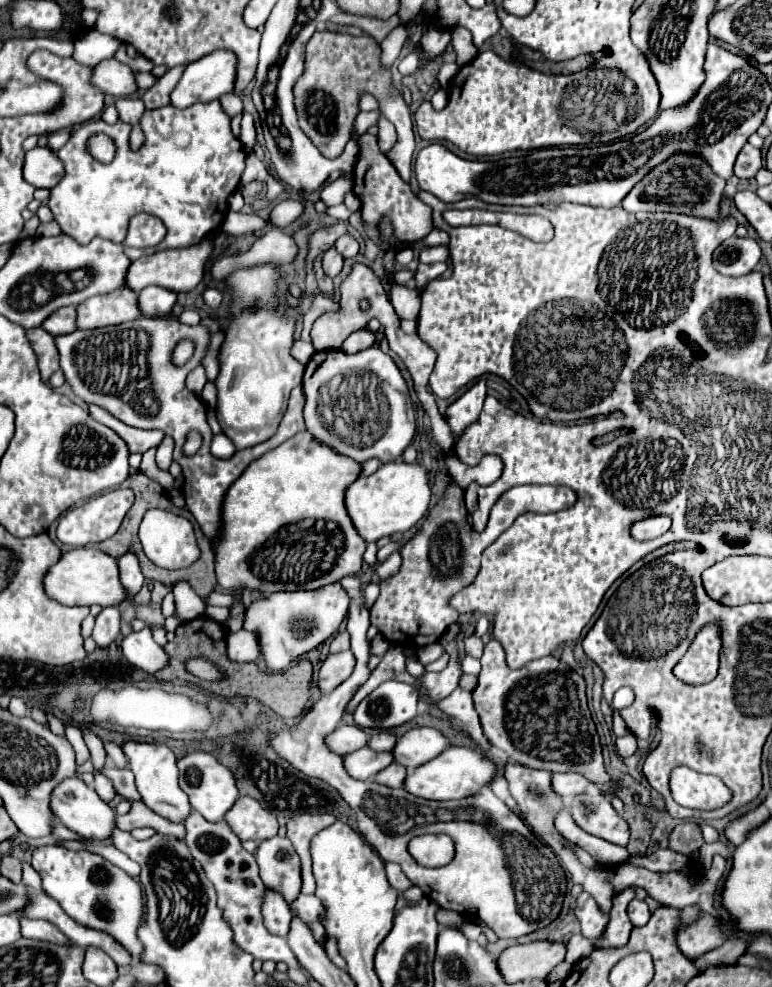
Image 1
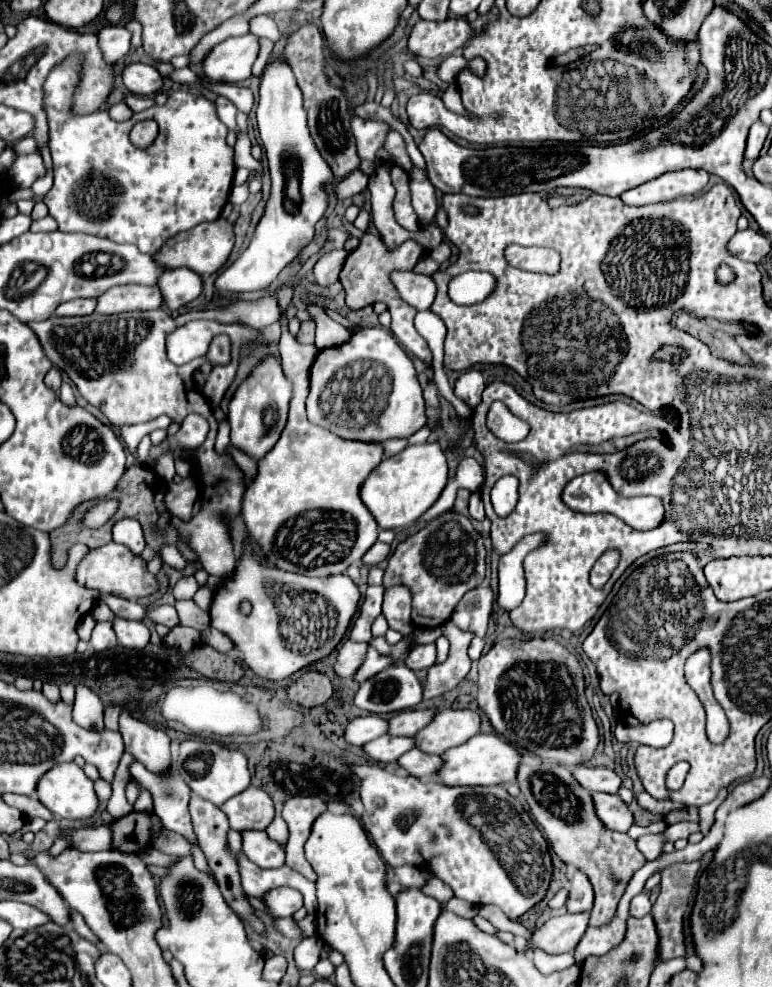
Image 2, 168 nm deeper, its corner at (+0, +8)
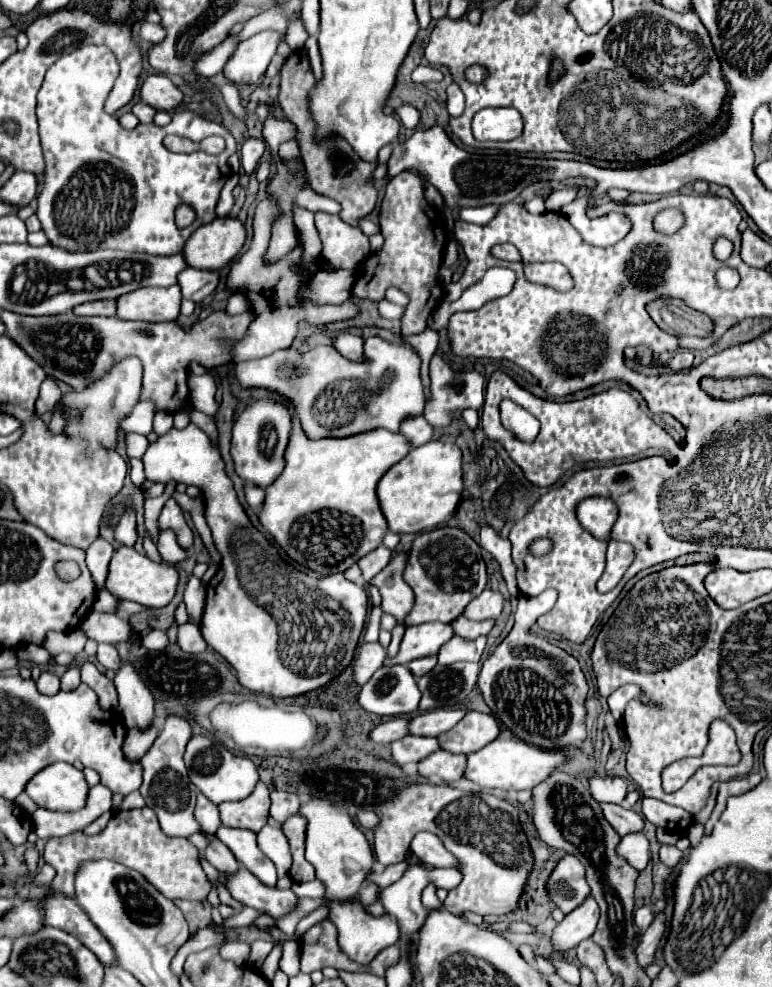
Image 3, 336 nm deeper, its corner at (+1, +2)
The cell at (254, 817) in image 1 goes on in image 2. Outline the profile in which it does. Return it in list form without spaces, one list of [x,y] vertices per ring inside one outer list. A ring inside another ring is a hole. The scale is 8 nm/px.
[[[249,786],[237,798],[225,802],[221,810],[227,814],[231,828],[239,832],[265,830],[275,818],[273,800],[257,786]]]

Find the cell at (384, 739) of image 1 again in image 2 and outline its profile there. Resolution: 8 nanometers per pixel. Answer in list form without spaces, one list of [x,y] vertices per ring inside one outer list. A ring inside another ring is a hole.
[[[405,710],[397,712],[389,718],[389,734],[391,736],[413,736],[421,730],[429,718],[433,718],[435,710]]]

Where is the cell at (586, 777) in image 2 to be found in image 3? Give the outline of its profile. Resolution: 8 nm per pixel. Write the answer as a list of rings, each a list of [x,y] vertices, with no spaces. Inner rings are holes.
[[[594,776],[594,778],[590,778],[590,792],[592,792],[594,800],[598,800],[598,802],[622,804],[622,800],[626,798],[628,786],[622,778]]]

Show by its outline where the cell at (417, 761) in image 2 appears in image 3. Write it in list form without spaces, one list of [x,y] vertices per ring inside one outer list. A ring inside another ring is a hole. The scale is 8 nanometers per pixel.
[[[438,750],[428,760],[418,764],[418,772],[428,778],[432,784],[456,782],[464,776],[466,770],[466,754],[452,754],[446,750]]]

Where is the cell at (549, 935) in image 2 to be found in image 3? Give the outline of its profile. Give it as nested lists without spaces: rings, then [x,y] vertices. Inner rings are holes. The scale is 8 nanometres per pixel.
[[[588,896],[576,910],[564,916],[560,924],[556,924],[552,942],[554,946],[564,952],[578,946],[582,940],[590,938],[598,924],[598,904],[594,896]]]

